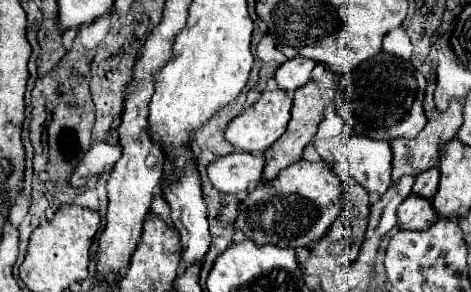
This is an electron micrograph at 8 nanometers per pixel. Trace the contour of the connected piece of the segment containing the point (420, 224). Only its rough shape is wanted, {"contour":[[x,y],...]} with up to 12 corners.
{"contour":[[409,195],[399,205],[401,229],[423,231],[439,219],[431,201]]}

